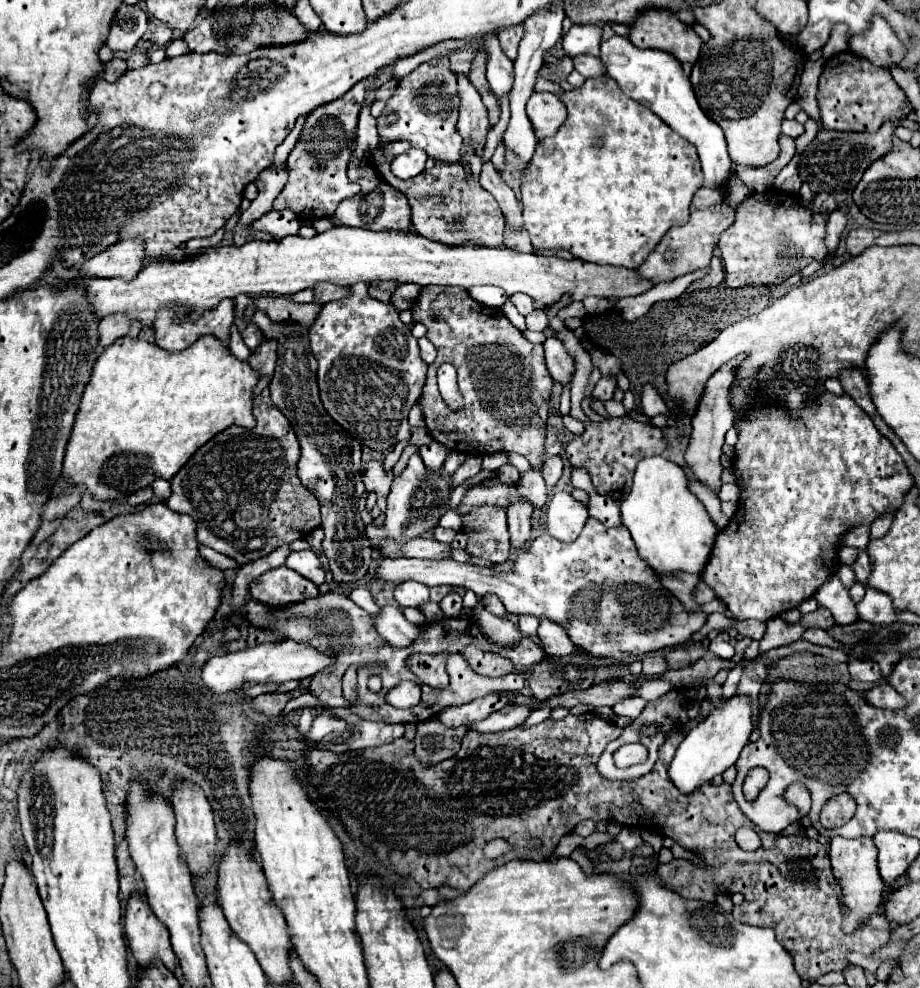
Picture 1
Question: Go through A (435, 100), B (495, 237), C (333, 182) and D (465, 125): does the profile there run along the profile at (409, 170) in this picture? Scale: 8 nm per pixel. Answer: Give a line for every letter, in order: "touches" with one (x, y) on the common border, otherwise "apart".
A: touches (421, 149)
B: touches (401, 178)
C: apart
D: apart

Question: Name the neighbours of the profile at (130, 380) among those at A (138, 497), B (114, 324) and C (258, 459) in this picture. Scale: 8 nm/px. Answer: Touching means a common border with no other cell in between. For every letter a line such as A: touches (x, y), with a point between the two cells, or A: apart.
A: touches (137, 490)
B: touches (118, 339)
C: touches (217, 434)

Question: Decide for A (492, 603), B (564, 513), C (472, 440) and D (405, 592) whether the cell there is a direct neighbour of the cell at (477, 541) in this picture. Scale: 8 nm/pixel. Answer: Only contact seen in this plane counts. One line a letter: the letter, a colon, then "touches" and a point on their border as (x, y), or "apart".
A: apart
B: apart
C: apart
D: apart

